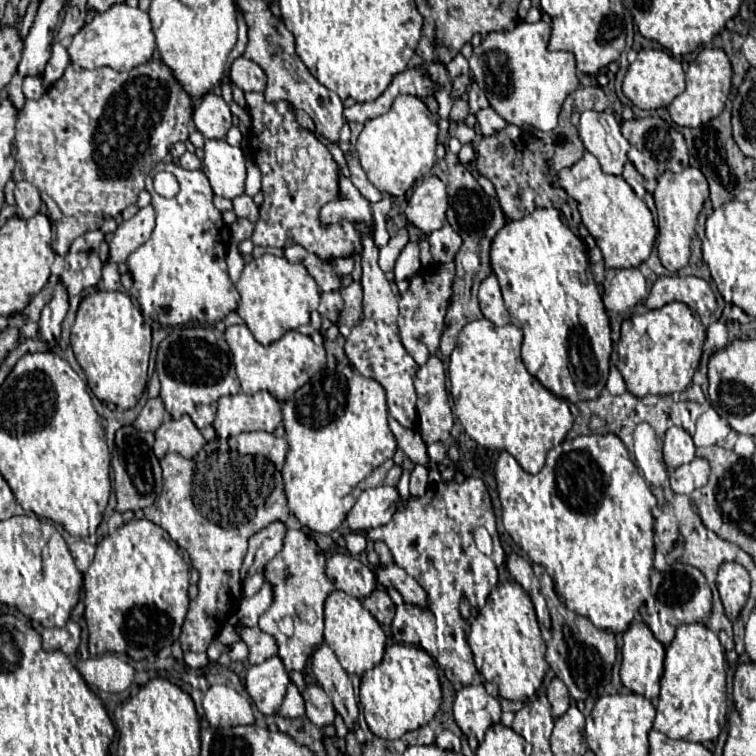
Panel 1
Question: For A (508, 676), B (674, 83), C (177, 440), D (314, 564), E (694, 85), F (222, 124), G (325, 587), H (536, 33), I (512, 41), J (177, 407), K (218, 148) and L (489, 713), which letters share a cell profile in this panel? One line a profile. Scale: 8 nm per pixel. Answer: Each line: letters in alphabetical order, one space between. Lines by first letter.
A
B
C
D G
E
F
H I
J
K
L

